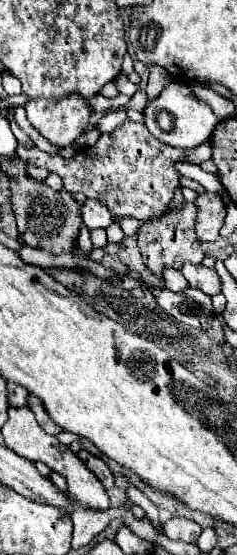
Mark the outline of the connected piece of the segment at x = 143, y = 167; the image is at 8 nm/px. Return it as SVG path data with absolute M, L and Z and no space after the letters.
M126 121L112 133L100 135L96 145L80 149L72 159L48 155L36 147L24 149L20 145L16 151L16 159L20 159L24 165L32 163L60 175L64 189L70 193L82 193L86 199L102 201L114 219L134 217L138 221L154 221L170 211L174 191L180 187L180 173L174 167L176 161L200 165L210 157L212 151L208 143L182 151L160 143L142 123L136 121Z

